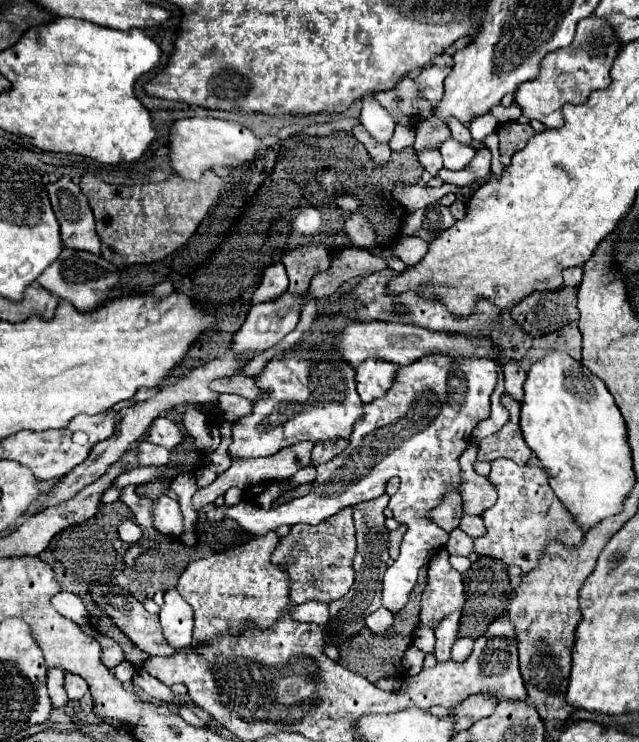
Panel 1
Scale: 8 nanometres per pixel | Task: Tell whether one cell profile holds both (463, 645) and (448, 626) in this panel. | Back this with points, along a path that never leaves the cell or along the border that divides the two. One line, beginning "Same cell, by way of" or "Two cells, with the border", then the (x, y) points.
Two cells, with the border (450, 660), (451, 647), (458, 636)

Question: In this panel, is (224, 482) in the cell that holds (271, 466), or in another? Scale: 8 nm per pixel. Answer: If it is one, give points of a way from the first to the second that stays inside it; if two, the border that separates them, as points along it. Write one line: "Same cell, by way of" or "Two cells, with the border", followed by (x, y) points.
Same cell, by way of (252, 472), (232, 473)

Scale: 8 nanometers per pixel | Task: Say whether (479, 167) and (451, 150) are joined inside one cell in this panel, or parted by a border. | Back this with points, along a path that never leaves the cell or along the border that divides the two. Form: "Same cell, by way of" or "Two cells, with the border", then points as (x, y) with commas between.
Two cells, with the border (444, 168), (451, 171), (463, 169), (463, 167), (466, 167), (471, 162), (471, 159), (473, 159), (478, 150)

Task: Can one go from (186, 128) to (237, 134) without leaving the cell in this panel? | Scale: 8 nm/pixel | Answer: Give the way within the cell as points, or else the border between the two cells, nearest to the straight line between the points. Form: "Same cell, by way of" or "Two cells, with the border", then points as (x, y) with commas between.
Same cell, by way of (222, 136)

